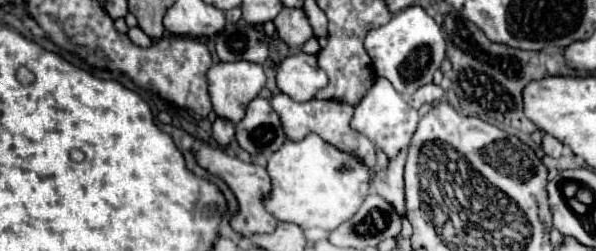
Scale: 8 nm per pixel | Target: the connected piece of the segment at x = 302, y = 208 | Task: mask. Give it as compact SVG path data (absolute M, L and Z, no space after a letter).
M317 133L303 141L287 141L269 157L267 173L273 185L269 197L265 197L265 207L277 219L295 223L301 229L321 227L333 231L359 209L369 193L369 169L355 155L325 143Z

